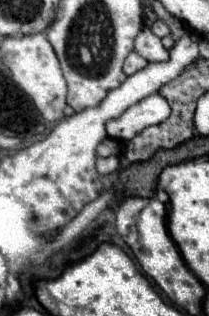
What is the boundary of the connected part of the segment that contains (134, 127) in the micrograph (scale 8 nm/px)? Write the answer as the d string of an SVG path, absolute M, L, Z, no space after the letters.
M154 93L140 103L132 105L122 113L122 117L110 121L106 125L108 135L118 141L130 141L134 135L138 135L142 129L150 125L158 125L170 117L170 105L168 101L160 95Z

